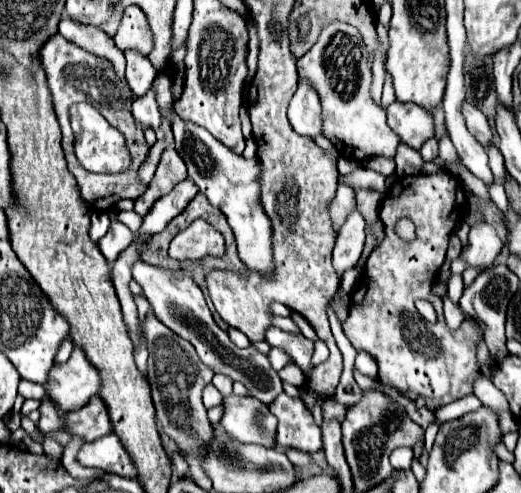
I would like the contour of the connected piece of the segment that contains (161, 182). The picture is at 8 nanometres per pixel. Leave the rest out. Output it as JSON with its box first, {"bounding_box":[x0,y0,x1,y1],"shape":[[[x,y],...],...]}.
{"bounding_box":[134,148,186,216],"shape":[[[166,148],[162,152],[154,180],[148,184],[146,192],[134,202],[134,212],[144,216],[152,208],[152,204],[158,200],[158,196],[168,194],[184,178],[186,178],[184,160],[178,156],[178,152],[174,148]]]}

